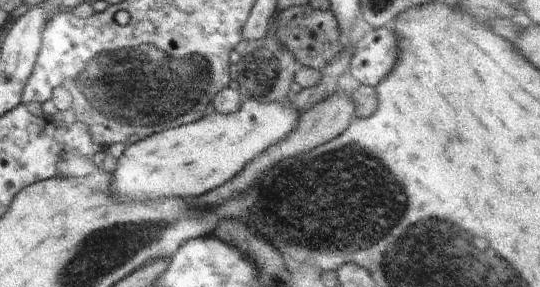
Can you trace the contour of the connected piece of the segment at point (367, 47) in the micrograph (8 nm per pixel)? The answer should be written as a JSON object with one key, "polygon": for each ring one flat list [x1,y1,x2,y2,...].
{"polygon":[[390,27,371,28,355,46,350,73,357,82,376,88,397,60,397,34]]}

